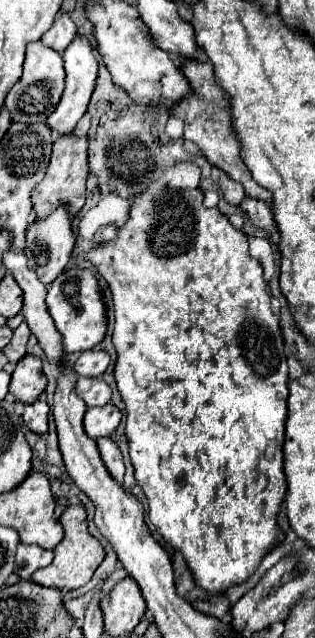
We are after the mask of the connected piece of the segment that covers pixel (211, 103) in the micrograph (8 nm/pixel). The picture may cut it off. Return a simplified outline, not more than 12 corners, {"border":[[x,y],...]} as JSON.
{"border":[[182,59],[192,85],[170,113],[184,139],[242,183],[246,195],[272,205],[252,179],[232,135],[228,99],[212,63]]}

